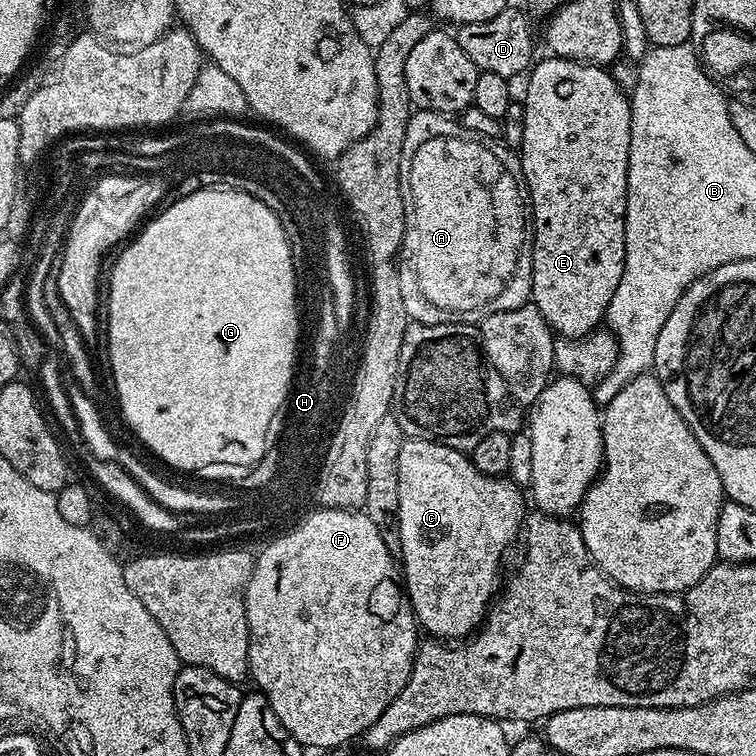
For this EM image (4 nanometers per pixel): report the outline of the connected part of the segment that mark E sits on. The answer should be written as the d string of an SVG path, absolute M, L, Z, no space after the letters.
M549 55L548 60L537 59L527 73L528 85L524 88L524 129L518 155L523 172L523 183L526 185L526 196L530 201L530 224L536 227L536 233L530 236L530 255L533 258L533 282L531 303L544 315L546 322L557 337L578 340L597 331L605 323L610 298L622 282L622 270L626 258L626 238L624 237L624 219L628 201L628 163L630 162L630 122L632 106L629 97L614 82L611 71L599 64L581 64L578 60L563 60L561 56Z

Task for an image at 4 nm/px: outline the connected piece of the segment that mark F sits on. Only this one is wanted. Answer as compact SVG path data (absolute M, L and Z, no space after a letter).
M317 507L315 511L309 511L299 523L289 527L283 534L277 535L277 540L273 544L266 545L261 550L260 556L258 552L252 566L252 576L248 580L248 589L244 591L246 622L250 634L248 671L251 683L256 683L253 685L264 693L274 714L278 714L278 722L282 722L282 726L286 726L288 733L308 750L340 748L343 744L350 743L355 736L356 739L363 737L365 730L371 724L378 722L386 706L390 706L390 702L394 702L394 698L402 694L402 686L406 686L410 678L410 670L418 647L418 639L416 640L418 625L416 615L412 612L412 601L408 599L398 579L397 561L394 559L393 552L386 546L386 542L382 542L382 534L378 526L370 522L370 518L363 510Z

